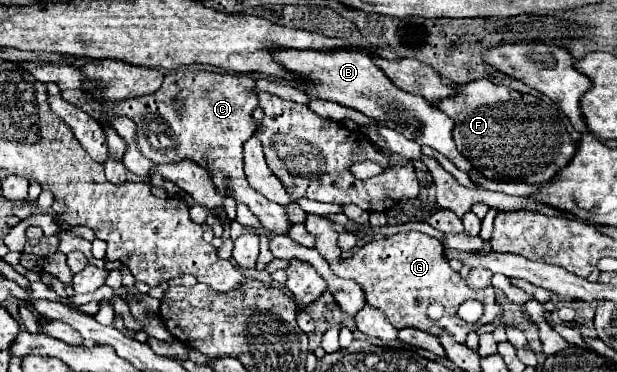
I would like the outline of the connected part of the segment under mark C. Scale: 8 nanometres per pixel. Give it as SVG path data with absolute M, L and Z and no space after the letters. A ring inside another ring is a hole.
M23 63L23 67L43 83L57 83L61 95L69 103L81 107L85 113L89 113L91 117L95 117L95 121L103 125L111 125L111 119L115 115L133 119L137 125L135 143L139 151L153 163L179 163L179 159L195 159L195 163L199 163L199 167L207 167L209 173L223 173L229 179L227 187L233 191L235 201L247 205L265 229L277 231L279 235L287 235L291 225L285 217L285 209L253 191L243 173L243 143L257 129L257 123L251 115L257 107L253 77L181 67L165 73L165 81L159 91L143 97L115 101L109 111L103 111L103 103L95 101L97 85L87 91L87 77L81 75L77 67L65 63L43 67L37 63Z

